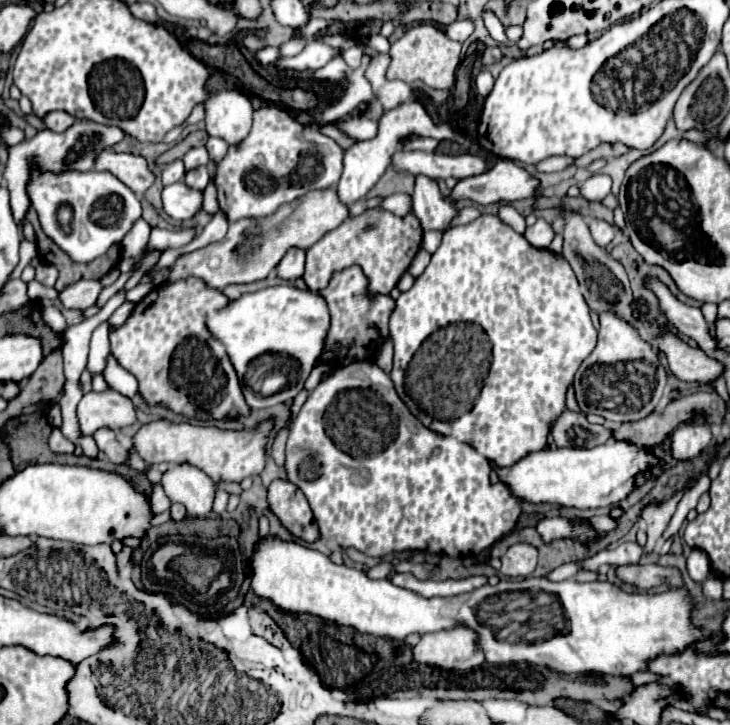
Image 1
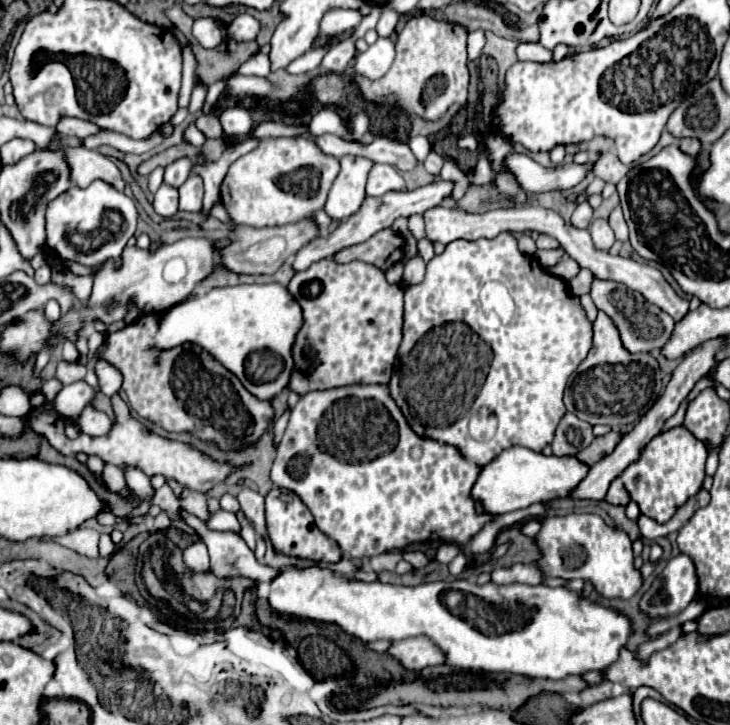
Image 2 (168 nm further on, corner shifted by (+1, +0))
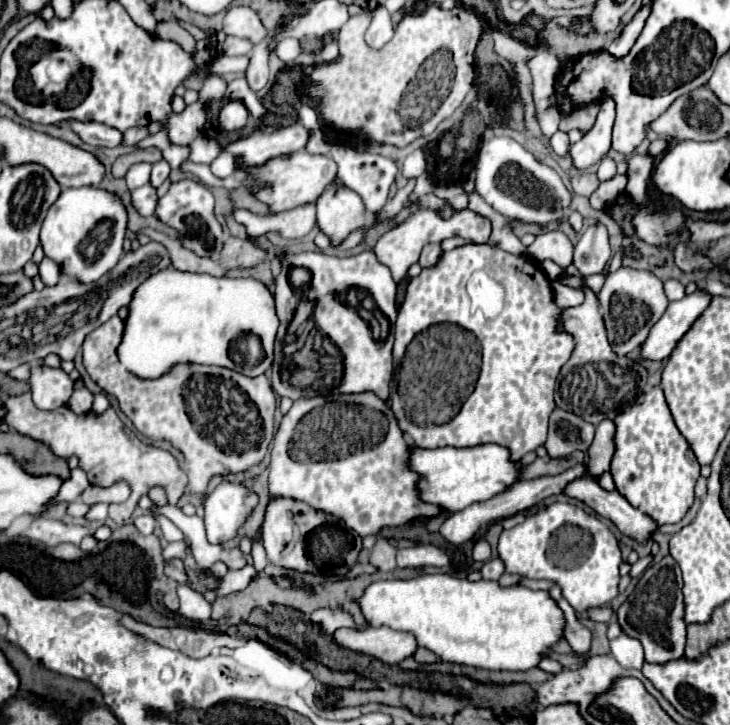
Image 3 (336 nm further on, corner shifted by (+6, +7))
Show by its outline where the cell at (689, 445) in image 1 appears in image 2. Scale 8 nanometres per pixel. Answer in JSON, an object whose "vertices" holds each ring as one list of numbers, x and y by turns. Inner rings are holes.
{"vertices":[[671,427,645,445,637,463,631,463,621,473,621,479,643,515,657,523,667,523,689,497,699,493,705,479,705,459,707,447,699,439,695,439,685,427]]}

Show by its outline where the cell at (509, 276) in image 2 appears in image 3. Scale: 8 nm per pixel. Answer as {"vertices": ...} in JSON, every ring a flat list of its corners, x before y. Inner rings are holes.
{"vertices":[[464,244,444,252,434,266,422,268,420,276,408,282,394,324,393,365,400,366,396,374,398,394,410,420,406,422,398,412,400,428,420,448,468,448,494,442,508,446,514,460,542,446,546,442,548,418,556,408,556,378,574,350,574,336,560,330,562,312,554,302,550,278,546,272,542,276,542,268,532,256,516,256,492,244]]}

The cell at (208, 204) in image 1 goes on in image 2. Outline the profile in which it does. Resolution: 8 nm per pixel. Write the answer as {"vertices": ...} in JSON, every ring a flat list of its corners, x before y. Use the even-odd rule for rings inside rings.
{"vertices":[[189,125,189,127,183,131,183,141,191,143,191,145,203,145,203,143,205,143,205,135,203,135,195,125]]}

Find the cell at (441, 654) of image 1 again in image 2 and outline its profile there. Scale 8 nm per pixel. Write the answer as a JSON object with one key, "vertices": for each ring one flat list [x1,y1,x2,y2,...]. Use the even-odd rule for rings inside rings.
{"vertices":[[425,635,393,641,387,649,387,655,395,657,405,669,413,669,413,671,421,671,423,667,445,663,443,653]]}

